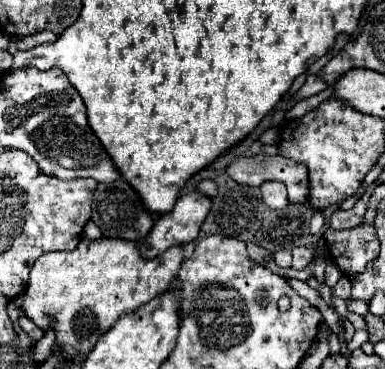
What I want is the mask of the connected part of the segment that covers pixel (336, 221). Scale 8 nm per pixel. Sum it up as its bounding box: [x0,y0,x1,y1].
[330,193,368,229]

